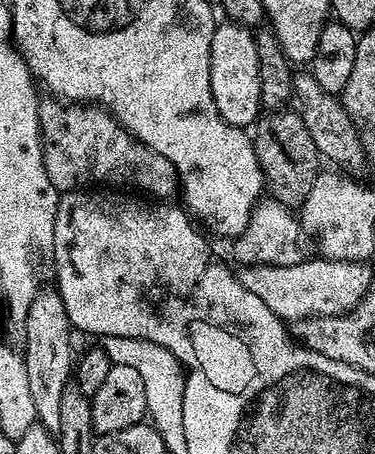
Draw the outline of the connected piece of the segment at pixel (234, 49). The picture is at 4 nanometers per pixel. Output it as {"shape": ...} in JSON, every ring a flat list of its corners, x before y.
{"shape":[[222,22,215,27,210,51,210,81,216,110,220,110,224,122,246,130,259,119,263,111,260,62,256,58,254,32,247,25]]}

